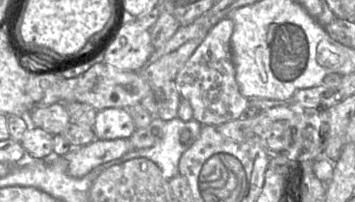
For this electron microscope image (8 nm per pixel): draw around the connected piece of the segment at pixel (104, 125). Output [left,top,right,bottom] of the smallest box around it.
[93,108,137,139]

